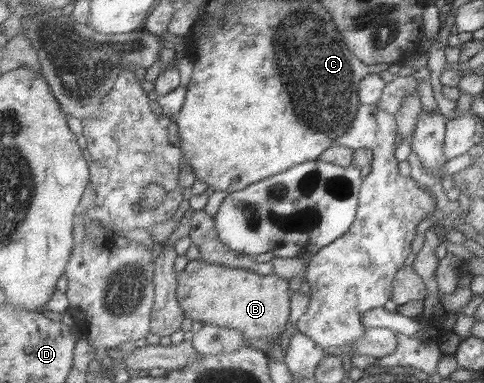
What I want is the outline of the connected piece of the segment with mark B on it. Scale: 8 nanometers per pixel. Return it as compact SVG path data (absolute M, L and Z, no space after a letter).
M202 258L192 260L186 269L179 273L178 300L185 311L185 317L192 321L201 321L204 325L213 324L222 328L231 328L255 342L262 351L268 351L281 339L288 321L290 321L290 281L276 274L258 275L254 270L234 268L206 262Z

